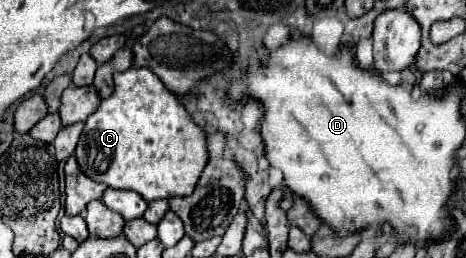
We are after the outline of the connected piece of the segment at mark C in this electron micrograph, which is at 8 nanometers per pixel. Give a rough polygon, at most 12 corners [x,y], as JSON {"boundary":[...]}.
{"boundary":[[149,68],[85,120],[85,176],[193,192],[205,134]]}

